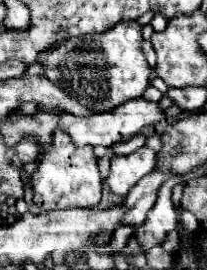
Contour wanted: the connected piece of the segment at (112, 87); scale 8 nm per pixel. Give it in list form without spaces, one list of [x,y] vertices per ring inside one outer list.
[[[138,21],[116,23],[100,35],[72,37],[58,45],[46,61],[46,71],[40,65],[40,73],[94,111],[108,111],[128,99],[140,97],[150,79],[150,65],[142,53],[142,25]]]

